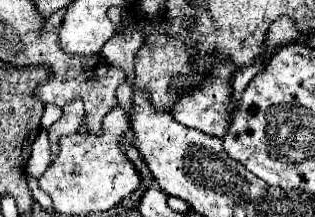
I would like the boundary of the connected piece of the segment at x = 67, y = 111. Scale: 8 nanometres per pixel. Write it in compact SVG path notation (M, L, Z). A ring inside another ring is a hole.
M76 98L76 100L68 102L62 110L64 110L62 118L60 118L56 124L52 124L50 130L48 130L50 144L52 144L52 160L56 158L56 140L58 140L60 136L68 136L68 134L74 134L74 132L76 132L78 124L80 124L80 120L82 120L82 116L84 116L84 104Z

